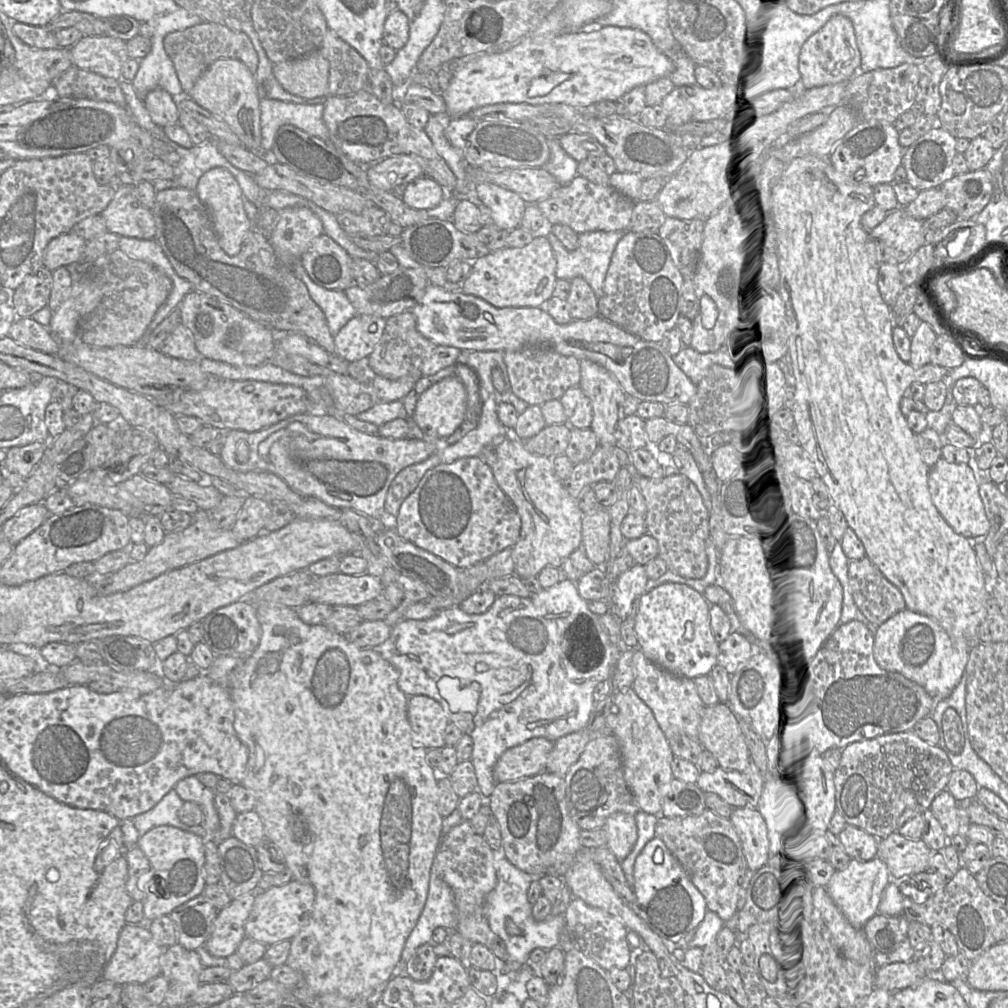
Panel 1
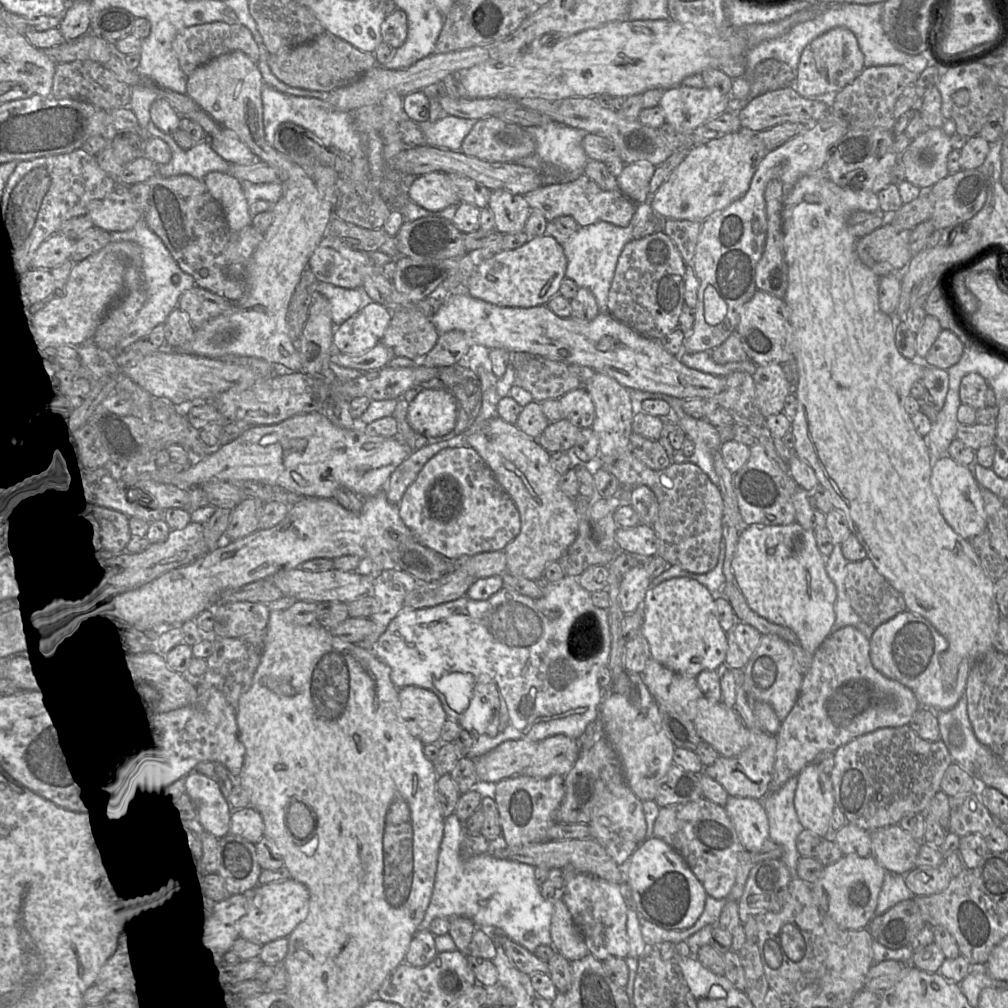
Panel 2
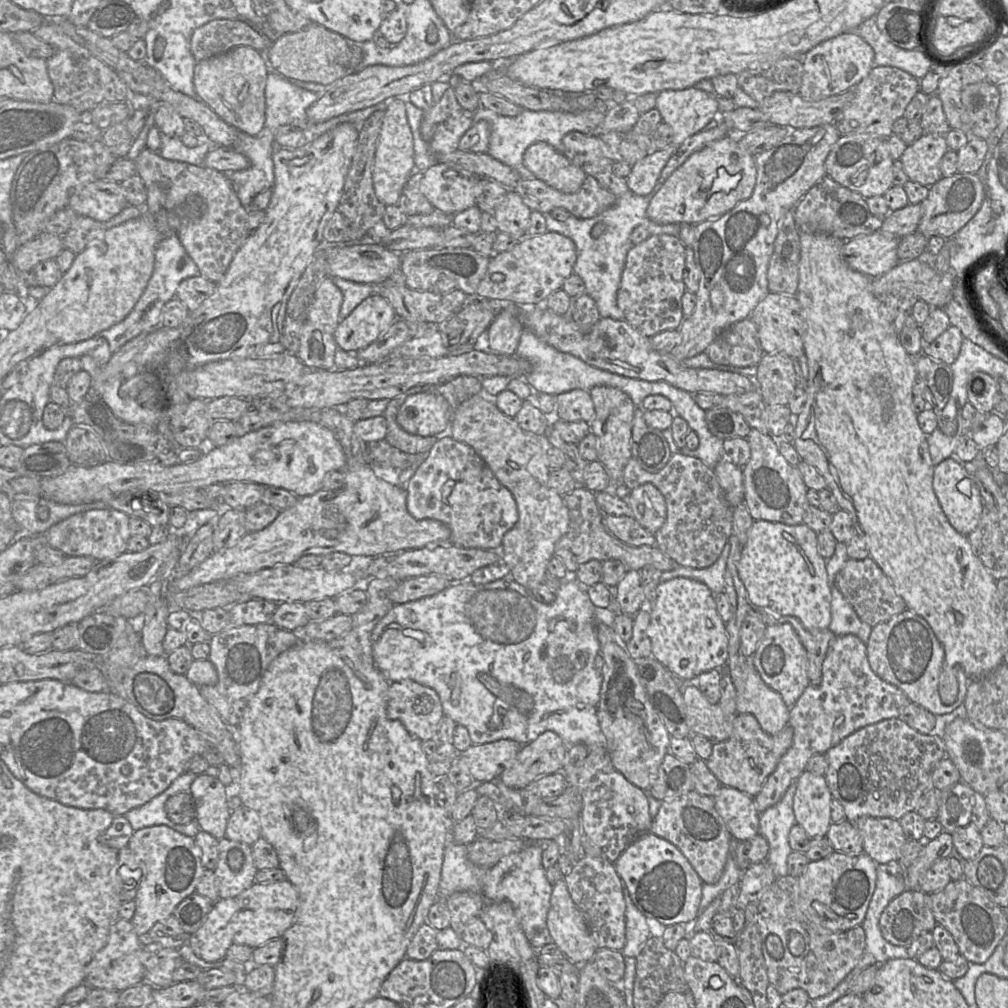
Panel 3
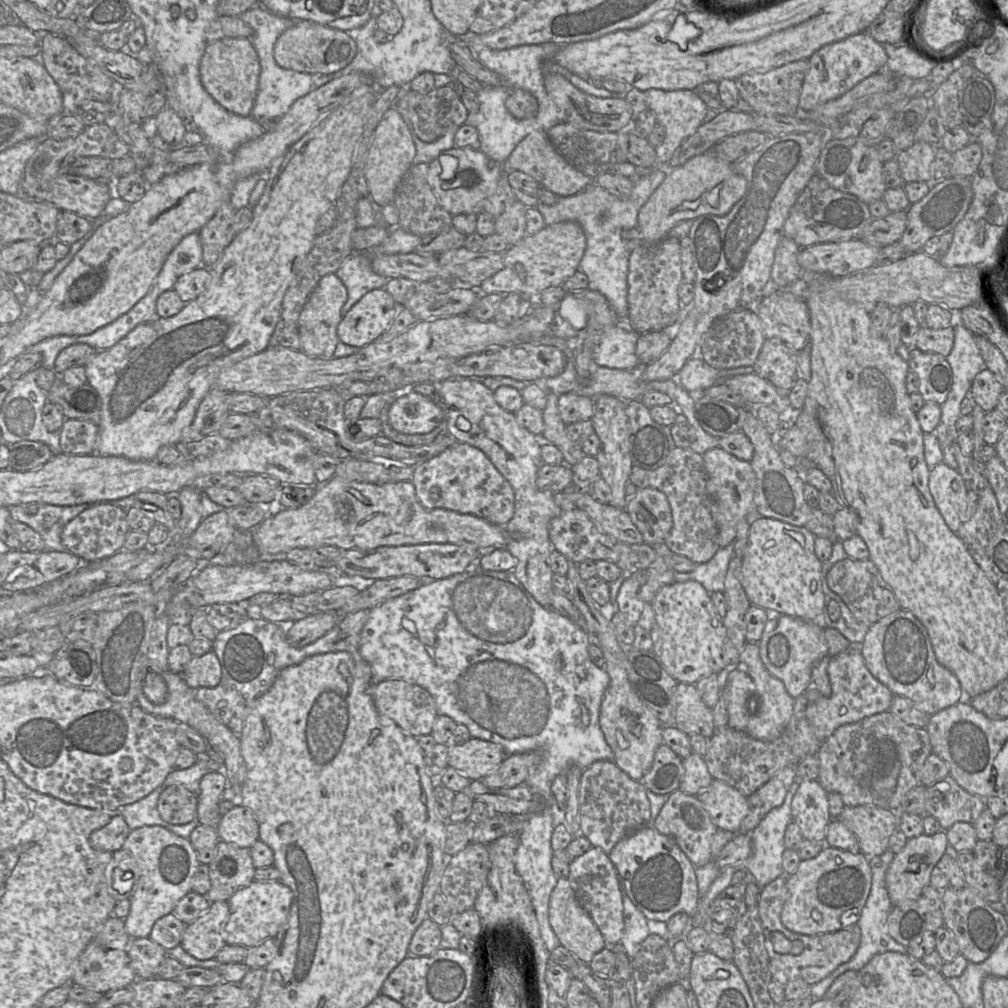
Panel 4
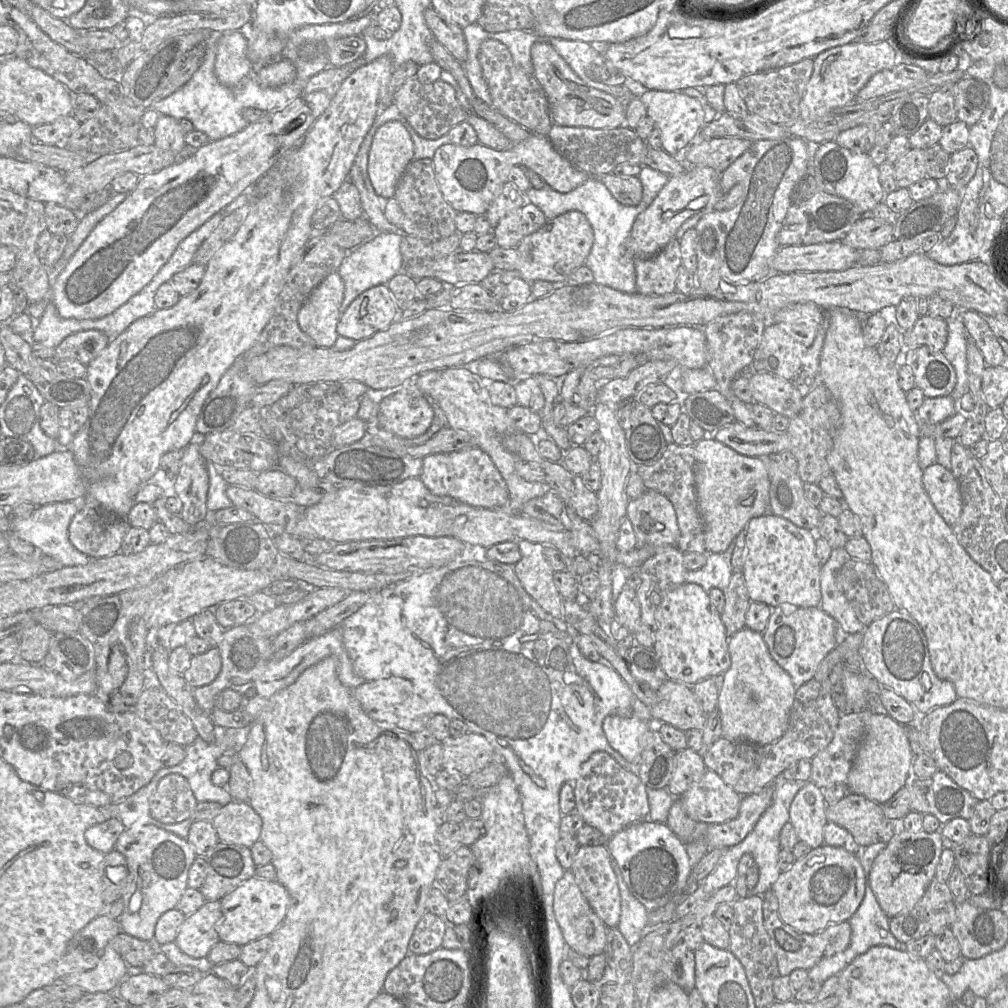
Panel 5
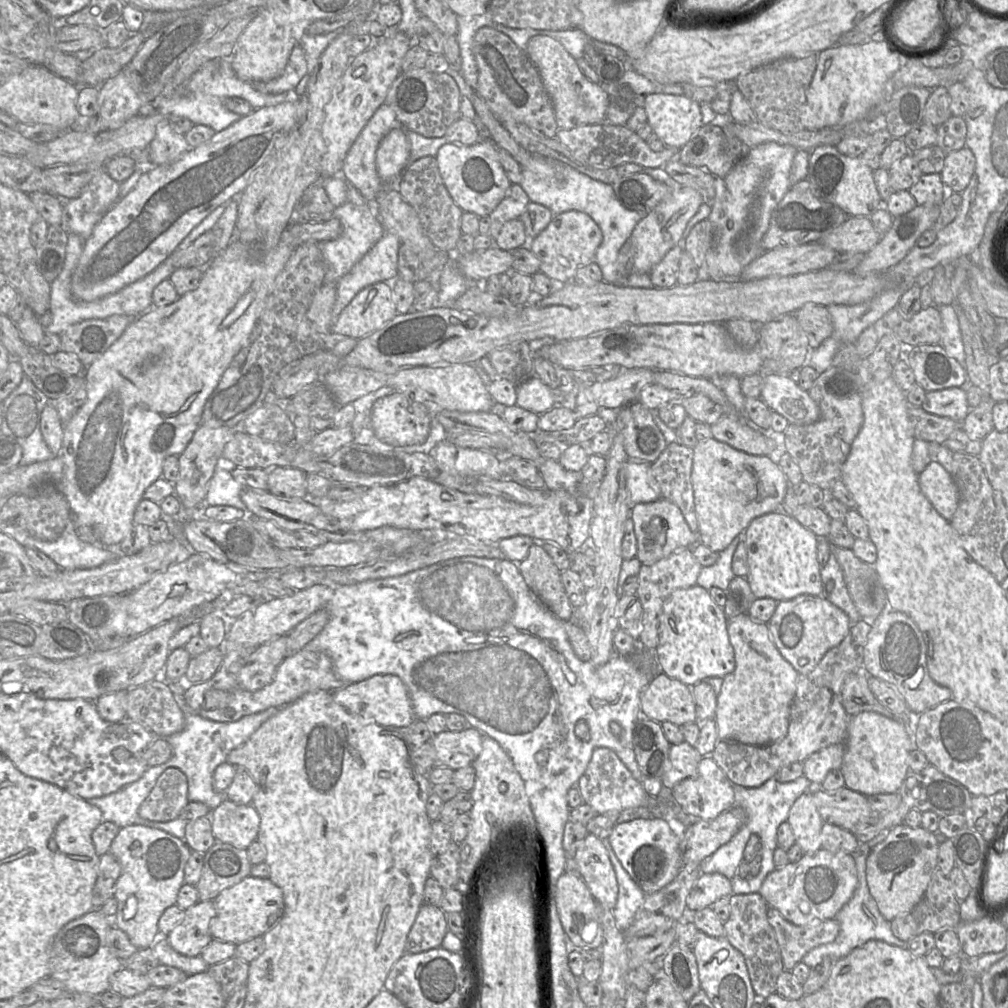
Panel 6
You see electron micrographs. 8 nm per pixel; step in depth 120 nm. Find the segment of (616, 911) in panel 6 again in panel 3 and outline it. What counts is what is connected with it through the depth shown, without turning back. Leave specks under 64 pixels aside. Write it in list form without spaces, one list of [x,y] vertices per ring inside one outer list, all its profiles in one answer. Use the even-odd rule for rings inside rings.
[[[622,879],[621,888],[626,905],[625,945],[621,950],[621,953],[625,957],[636,958],[643,949],[647,939],[650,937],[650,930],[646,923],[646,917],[636,908],[632,902],[628,888]]]

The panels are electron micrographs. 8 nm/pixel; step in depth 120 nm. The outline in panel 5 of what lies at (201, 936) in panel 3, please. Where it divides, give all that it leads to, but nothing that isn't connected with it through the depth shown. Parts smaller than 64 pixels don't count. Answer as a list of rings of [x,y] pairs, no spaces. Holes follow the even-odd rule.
[[[205,901],[196,912],[185,917],[174,943],[192,958],[207,957],[220,941],[217,925],[221,920],[220,901]]]

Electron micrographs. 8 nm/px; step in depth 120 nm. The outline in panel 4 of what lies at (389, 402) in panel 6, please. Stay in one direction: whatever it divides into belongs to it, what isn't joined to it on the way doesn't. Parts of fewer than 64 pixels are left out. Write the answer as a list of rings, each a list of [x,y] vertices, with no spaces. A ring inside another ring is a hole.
[[[410,389],[391,404],[388,419],[400,433],[426,434],[445,419],[445,411],[442,405]]]

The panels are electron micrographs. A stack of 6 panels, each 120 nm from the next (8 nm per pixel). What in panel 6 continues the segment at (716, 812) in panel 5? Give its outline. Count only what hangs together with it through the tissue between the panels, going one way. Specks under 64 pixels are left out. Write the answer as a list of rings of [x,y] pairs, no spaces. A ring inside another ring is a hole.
[[[709,755],[701,758],[696,774],[677,783],[671,794],[686,814],[711,820],[735,805],[734,785]]]

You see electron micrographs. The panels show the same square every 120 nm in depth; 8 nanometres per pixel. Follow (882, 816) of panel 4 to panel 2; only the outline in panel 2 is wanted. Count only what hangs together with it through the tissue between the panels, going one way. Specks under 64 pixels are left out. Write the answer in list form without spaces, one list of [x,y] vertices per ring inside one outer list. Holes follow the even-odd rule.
[[[899,824],[870,832],[872,856],[887,872],[906,875],[916,867],[921,842],[916,841]]]

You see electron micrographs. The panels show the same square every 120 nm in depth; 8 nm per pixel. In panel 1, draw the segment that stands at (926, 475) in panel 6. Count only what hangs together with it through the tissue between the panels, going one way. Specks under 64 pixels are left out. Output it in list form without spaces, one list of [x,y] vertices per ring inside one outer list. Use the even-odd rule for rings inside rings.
[[[943,457],[939,458],[929,471],[928,488],[933,504],[957,534],[970,541],[983,542],[990,530],[990,522],[979,494],[978,479],[968,464],[950,463]]]

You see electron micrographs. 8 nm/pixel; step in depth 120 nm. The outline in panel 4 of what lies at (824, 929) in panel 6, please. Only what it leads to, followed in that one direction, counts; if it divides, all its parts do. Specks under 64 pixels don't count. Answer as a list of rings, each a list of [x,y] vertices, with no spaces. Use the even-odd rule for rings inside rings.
[[[787,875],[776,878],[759,894],[758,909],[765,948],[769,955],[769,968],[772,980],[784,987],[796,978],[802,978],[809,985],[813,985],[854,956],[861,942],[861,929],[855,924],[835,932],[818,935],[804,935],[787,929],[781,921],[782,909],[787,898],[787,878]]]

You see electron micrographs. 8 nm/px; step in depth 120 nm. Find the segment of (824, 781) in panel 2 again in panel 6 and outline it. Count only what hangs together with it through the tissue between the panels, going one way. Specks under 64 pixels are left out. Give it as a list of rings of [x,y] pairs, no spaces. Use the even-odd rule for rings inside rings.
[[[813,791],[803,793],[792,805],[788,820],[795,843],[805,853],[814,853],[822,848],[822,827],[824,821],[814,803]]]

